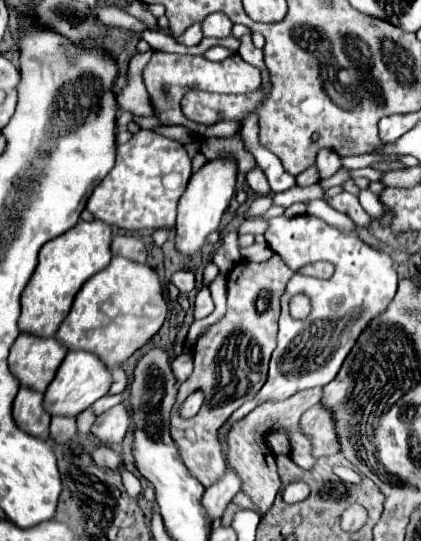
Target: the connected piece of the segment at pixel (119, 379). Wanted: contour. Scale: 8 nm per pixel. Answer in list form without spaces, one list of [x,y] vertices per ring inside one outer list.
[[[113,368],[113,370],[111,370],[111,376],[113,376],[113,384],[111,384],[111,388],[109,388],[109,394],[119,394],[119,392],[123,392],[125,386],[127,386],[127,376],[125,376],[125,372],[123,372],[121,368]]]

